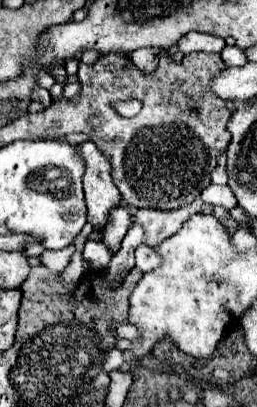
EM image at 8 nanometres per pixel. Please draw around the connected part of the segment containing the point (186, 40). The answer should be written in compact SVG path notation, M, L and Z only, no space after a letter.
M191 31L187 35L183 35L177 43L181 53L193 53L193 51L205 51L205 53L221 53L221 49L225 47L225 41L221 37L213 37L207 33L197 33Z

